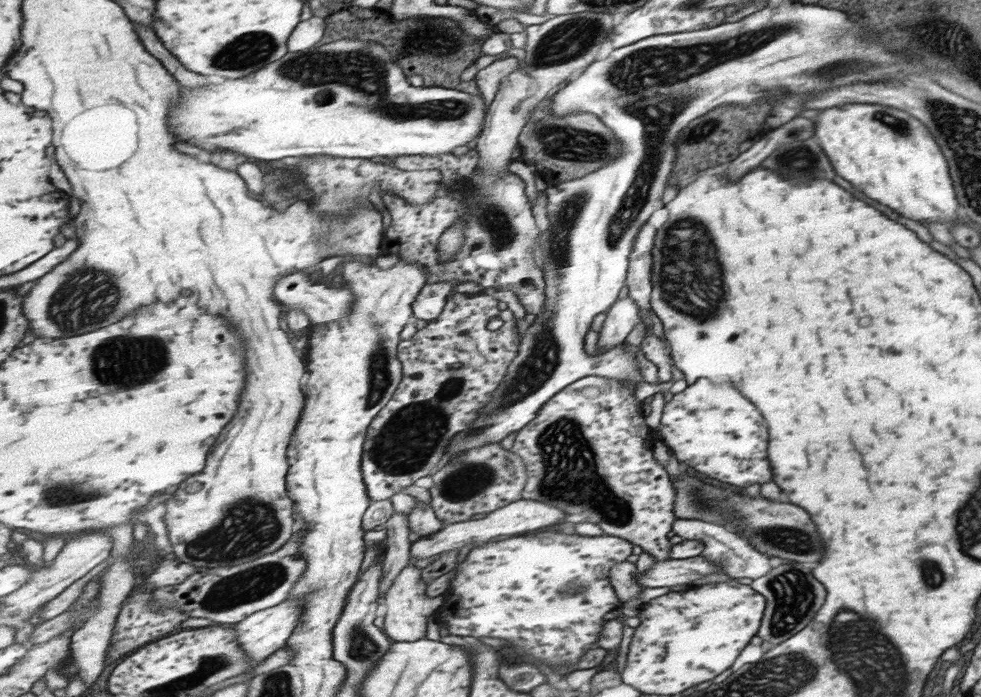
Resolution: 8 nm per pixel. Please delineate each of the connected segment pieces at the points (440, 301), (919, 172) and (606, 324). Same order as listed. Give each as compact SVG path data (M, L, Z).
M437 282L427 283L421 293L419 293L417 301L414 303L414 316L421 320L431 322L441 316L447 305L447 296L451 290L455 290L455 286L461 282Z
M871 104L827 108L815 118L815 139L839 178L851 182L895 214L948 226L957 220L957 200L947 162L927 128L909 114Z
M628 296L619 299L614 306L607 310L598 332L596 348L602 348L606 351L623 343L625 336L629 334L630 330L633 330L633 326L639 321L637 305Z

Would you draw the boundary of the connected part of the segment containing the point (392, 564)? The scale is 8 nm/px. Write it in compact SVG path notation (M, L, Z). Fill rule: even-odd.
M396 513L393 514L389 522L383 525L387 529L387 538L385 539L385 551L382 555L384 567L383 578L380 582L381 603L384 602L395 579L411 562L412 543L409 536L412 532L409 526L408 516Z

